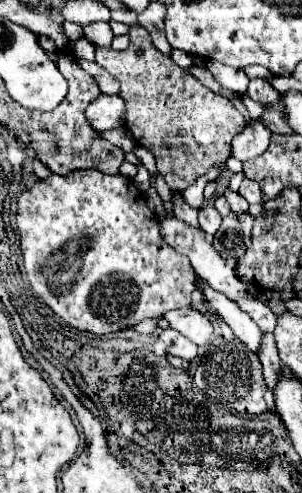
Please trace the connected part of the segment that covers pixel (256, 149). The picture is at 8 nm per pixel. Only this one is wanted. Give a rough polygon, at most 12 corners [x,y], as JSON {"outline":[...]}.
{"outline":[[249,122],[233,140],[233,158],[241,162],[267,150],[271,130]]}

